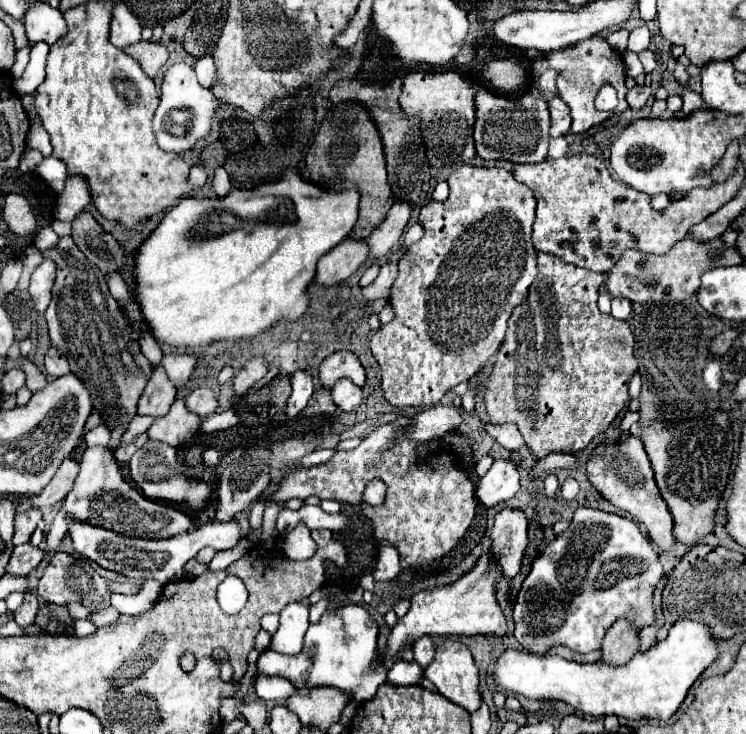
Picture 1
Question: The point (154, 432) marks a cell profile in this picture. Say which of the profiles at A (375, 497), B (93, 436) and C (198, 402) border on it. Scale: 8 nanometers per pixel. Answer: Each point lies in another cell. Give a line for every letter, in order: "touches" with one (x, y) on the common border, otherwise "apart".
A: apart
B: apart
C: touches (190, 410)

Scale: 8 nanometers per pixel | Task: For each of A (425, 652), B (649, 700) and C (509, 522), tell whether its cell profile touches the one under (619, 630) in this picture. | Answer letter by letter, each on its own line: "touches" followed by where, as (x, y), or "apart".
A: apart
B: touches (621, 663)
C: apart

